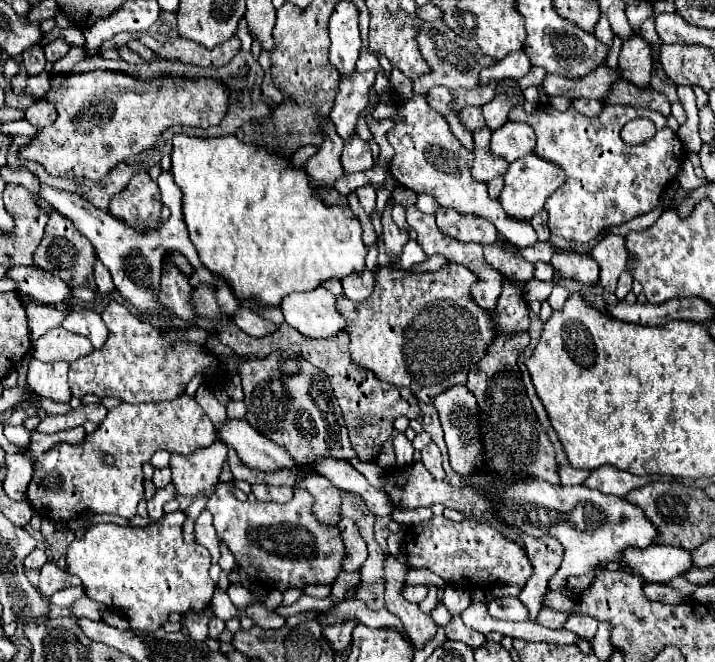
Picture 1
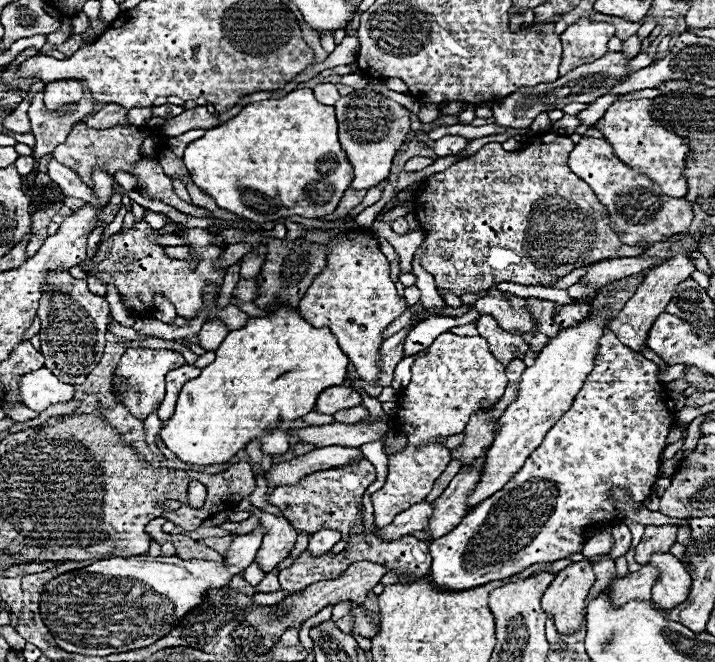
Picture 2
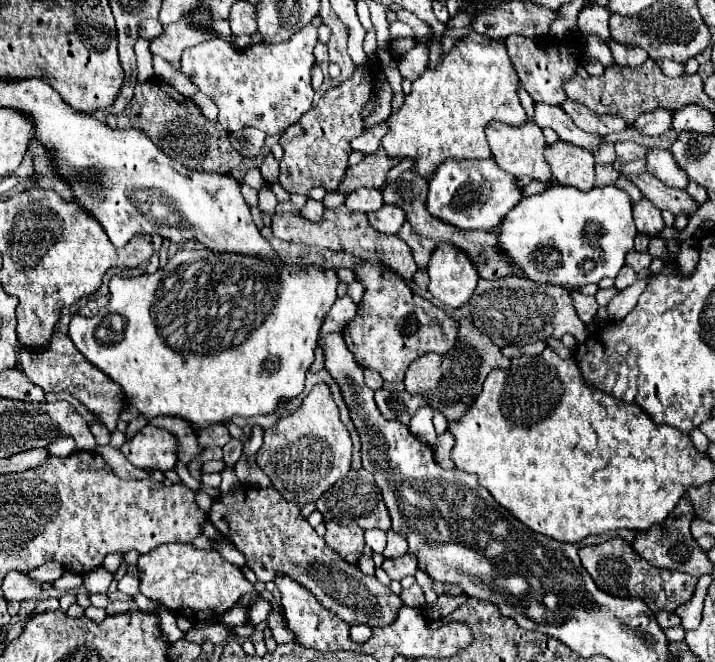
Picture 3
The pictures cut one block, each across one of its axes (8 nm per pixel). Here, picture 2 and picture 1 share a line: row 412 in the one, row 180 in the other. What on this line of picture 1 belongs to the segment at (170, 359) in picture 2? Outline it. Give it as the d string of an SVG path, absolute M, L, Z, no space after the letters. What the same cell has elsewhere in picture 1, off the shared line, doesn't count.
M148 172L136 174L128 188L112 198L110 214L134 230L156 230L160 224L160 190Z

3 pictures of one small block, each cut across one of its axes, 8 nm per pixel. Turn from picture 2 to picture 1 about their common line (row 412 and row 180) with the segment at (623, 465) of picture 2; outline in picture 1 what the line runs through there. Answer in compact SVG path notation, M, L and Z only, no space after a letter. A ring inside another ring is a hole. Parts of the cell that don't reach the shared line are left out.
M516 104L508 114L512 122L526 122L536 132L534 154L560 166L566 172L566 182L544 204L548 212L548 228L552 234L588 244L612 224L624 224L658 206L662 192L672 182L684 162L684 148L678 136L670 130L666 118L654 110L632 106L606 106L600 116L588 118L576 108L558 112L550 104L540 104L532 114L526 114L522 104ZM634 118L648 118L656 124L656 140L643 144L626 144L620 132Z

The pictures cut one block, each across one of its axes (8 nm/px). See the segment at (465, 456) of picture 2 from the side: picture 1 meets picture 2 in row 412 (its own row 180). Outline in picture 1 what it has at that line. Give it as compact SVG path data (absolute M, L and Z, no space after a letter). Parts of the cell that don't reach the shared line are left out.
M482 128L474 132L474 164L472 164L472 178L476 182L490 182L496 176L502 176L508 168L506 160L494 156L490 152L490 130Z

